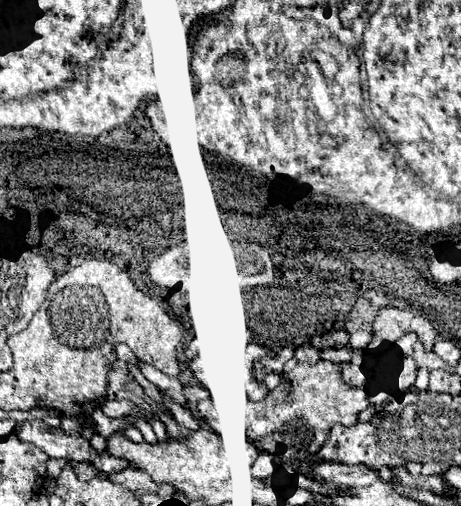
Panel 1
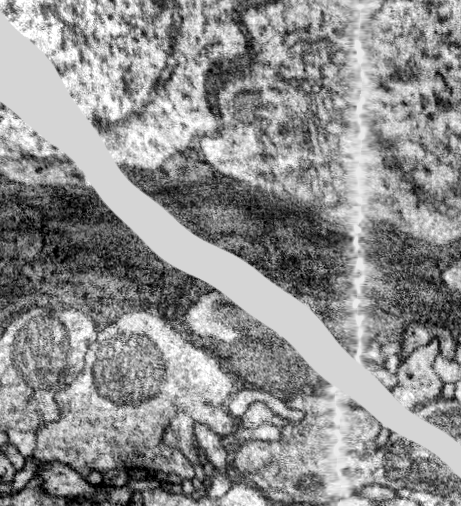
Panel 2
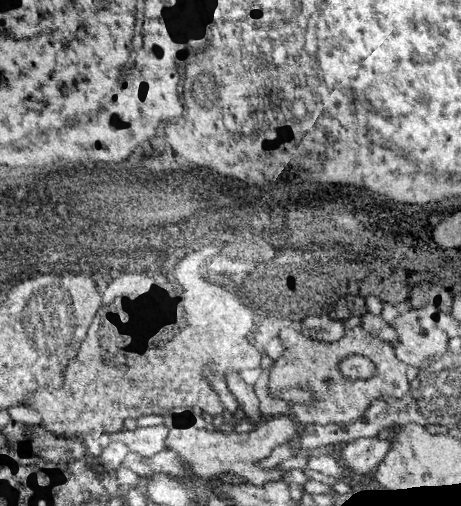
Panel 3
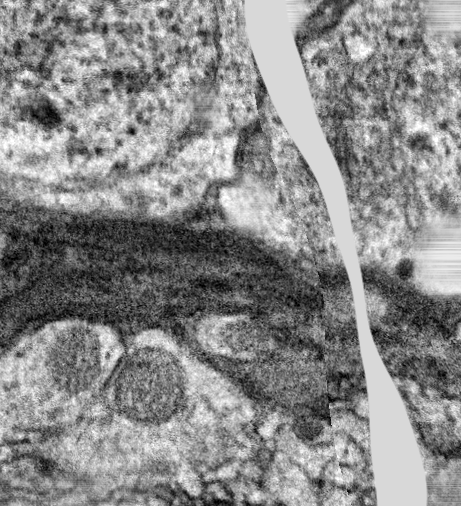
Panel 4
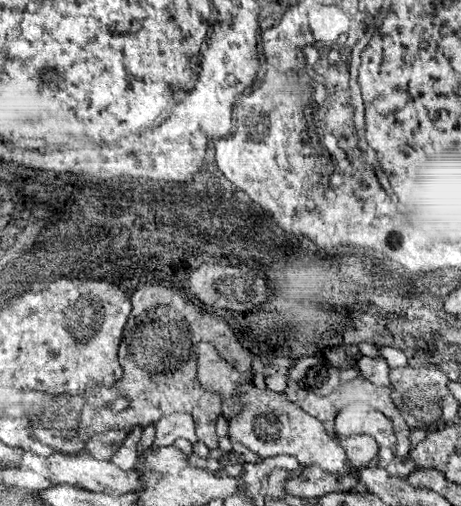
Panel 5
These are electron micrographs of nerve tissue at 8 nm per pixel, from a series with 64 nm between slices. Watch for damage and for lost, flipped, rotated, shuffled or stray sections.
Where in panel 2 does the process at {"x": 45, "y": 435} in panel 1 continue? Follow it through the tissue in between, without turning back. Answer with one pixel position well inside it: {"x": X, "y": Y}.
{"x": 59, "y": 480}

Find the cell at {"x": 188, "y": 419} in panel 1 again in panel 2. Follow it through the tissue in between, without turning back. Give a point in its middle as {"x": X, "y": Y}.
{"x": 220, "y": 484}

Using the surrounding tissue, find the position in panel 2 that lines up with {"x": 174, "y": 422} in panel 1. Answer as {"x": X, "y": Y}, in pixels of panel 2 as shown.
{"x": 212, "y": 474}

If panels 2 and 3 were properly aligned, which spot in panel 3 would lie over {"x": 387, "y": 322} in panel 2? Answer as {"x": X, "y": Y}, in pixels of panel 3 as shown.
{"x": 388, "y": 282}

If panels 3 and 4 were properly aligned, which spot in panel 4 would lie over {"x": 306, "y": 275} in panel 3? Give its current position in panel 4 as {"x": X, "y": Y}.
{"x": 318, "y": 374}

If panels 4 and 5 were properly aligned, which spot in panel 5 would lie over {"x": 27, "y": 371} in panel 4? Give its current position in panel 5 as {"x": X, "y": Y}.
{"x": 33, "y": 332}

